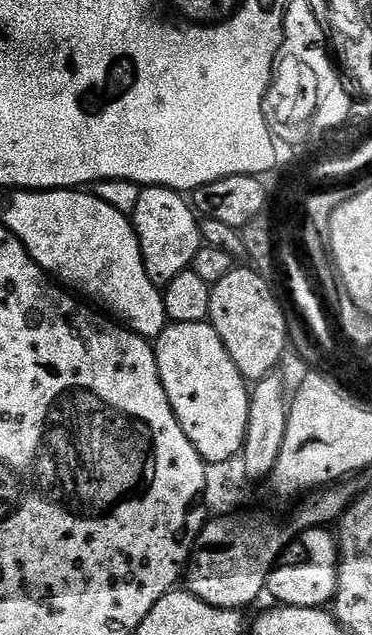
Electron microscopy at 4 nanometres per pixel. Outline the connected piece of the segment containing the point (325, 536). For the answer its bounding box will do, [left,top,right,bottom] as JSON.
[267,528,339,608]

